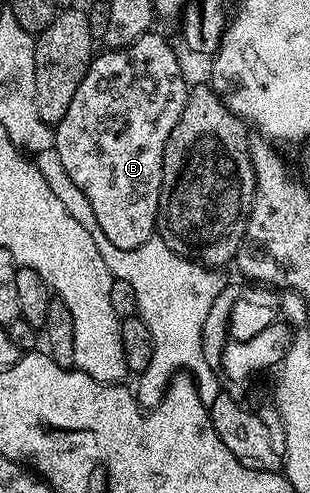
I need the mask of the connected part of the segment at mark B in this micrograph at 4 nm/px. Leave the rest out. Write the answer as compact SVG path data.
M150 33L139 37L129 47L118 47L116 49L105 49L94 58L93 64L87 69L79 89L75 89L75 98L72 99L67 113L63 113L63 121L55 124L56 146L59 157L63 160L63 166L67 168L67 173L75 185L91 201L91 209L95 213L95 221L99 221L99 229L103 229L103 237L111 241L119 249L135 249L143 245L147 240L154 238L157 229L157 210L161 204L161 174L163 173L163 149L167 145L167 137L171 137L171 129L179 121L179 113L183 113L183 105L187 101L191 87L185 84L185 75L181 72L181 63L177 60L177 55L173 52L173 47L161 35Z

